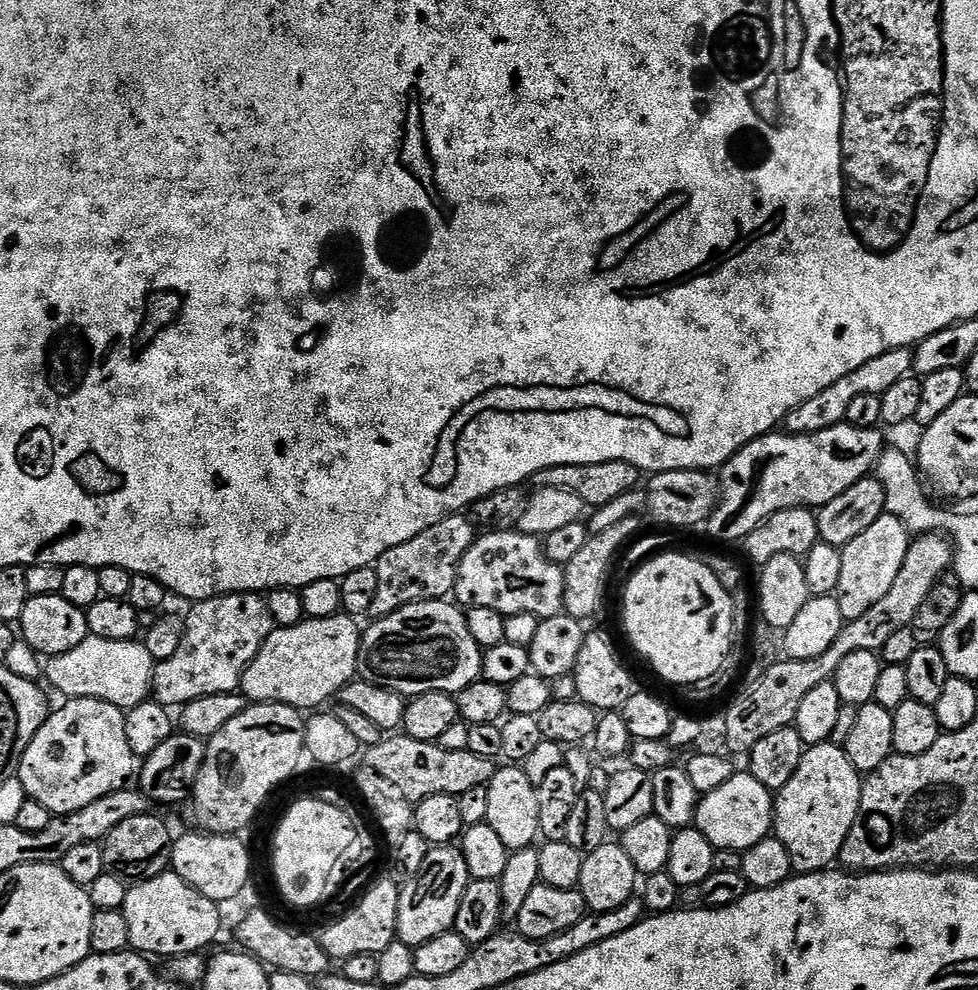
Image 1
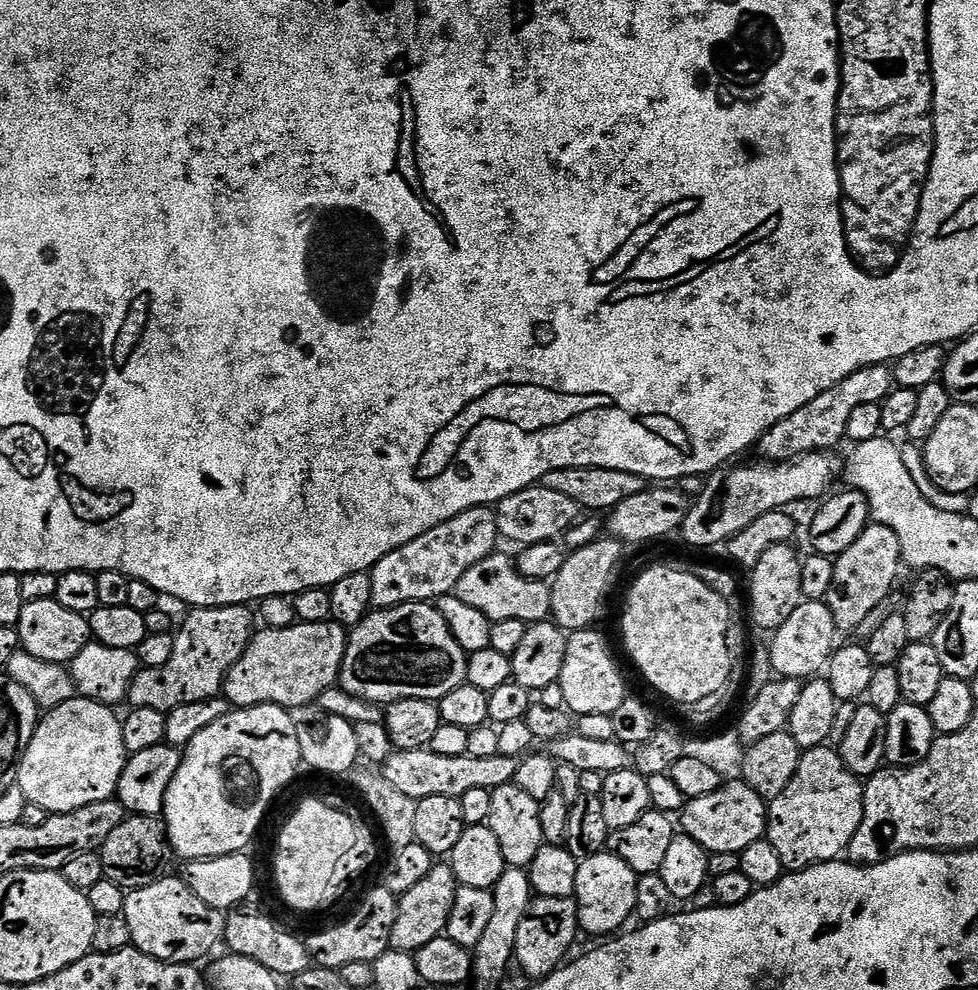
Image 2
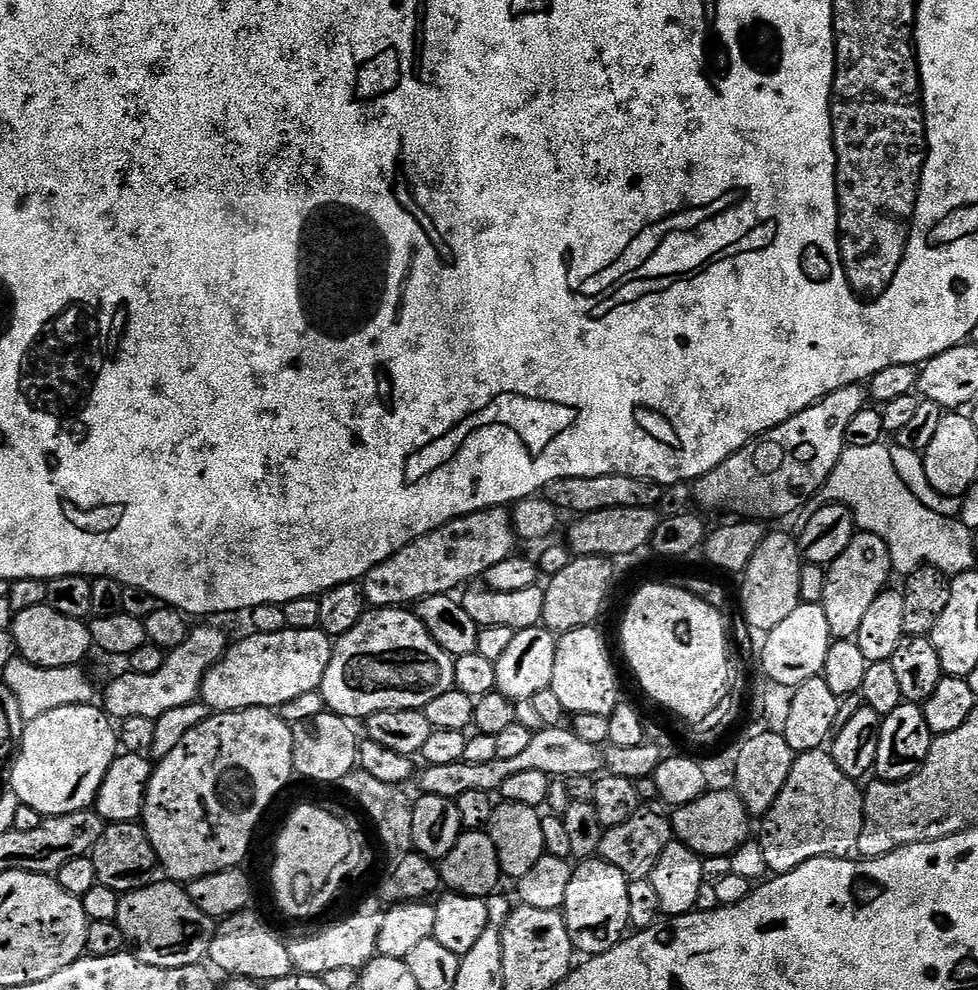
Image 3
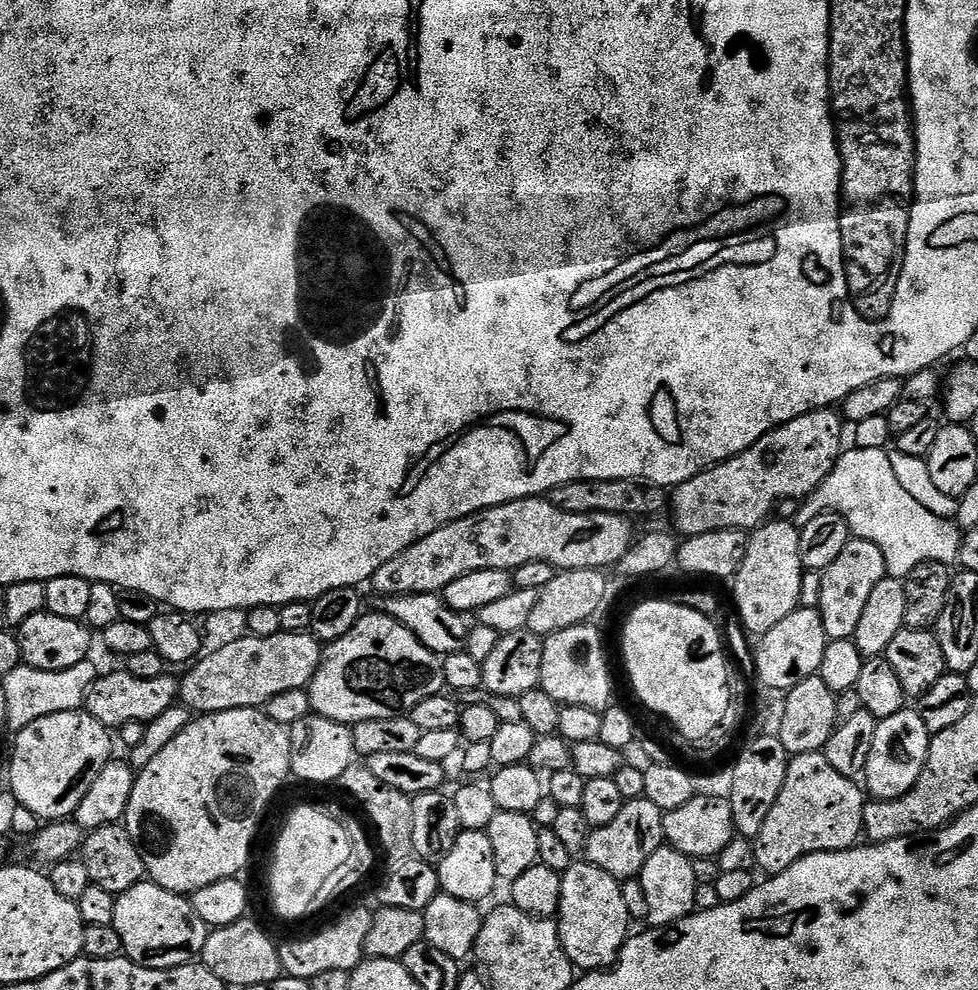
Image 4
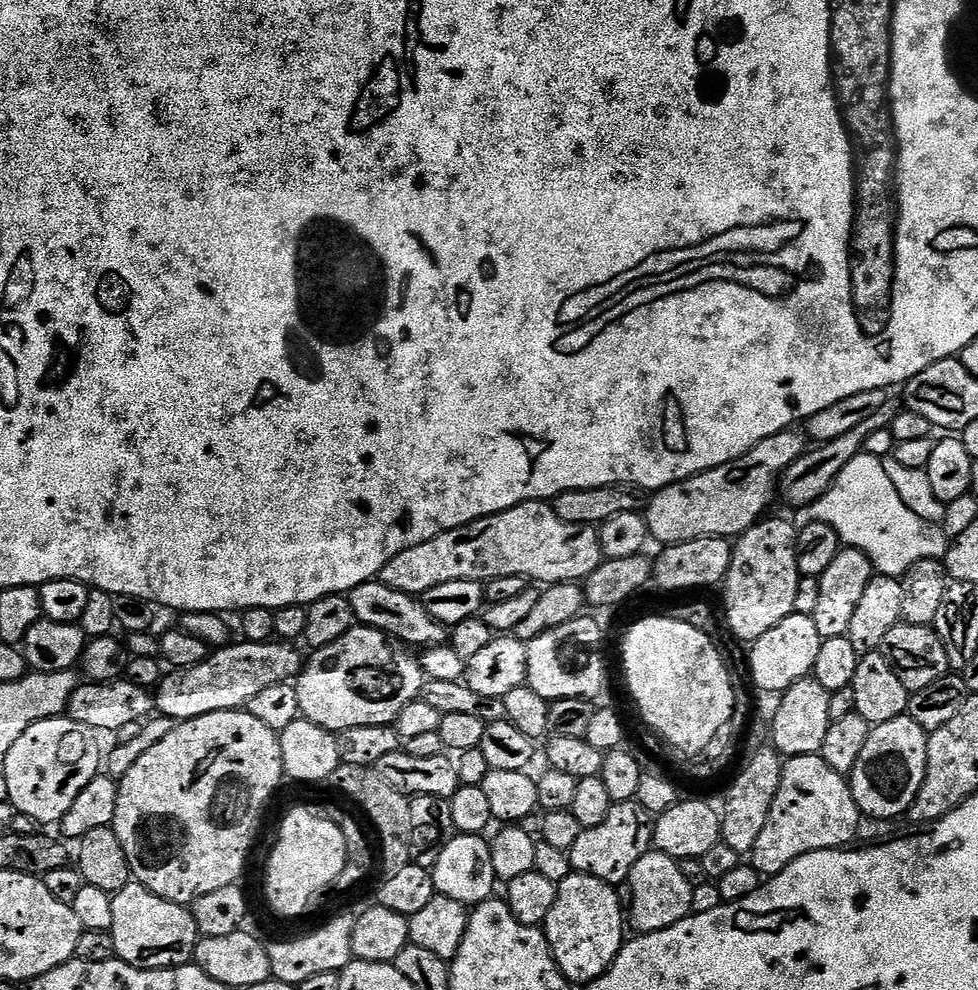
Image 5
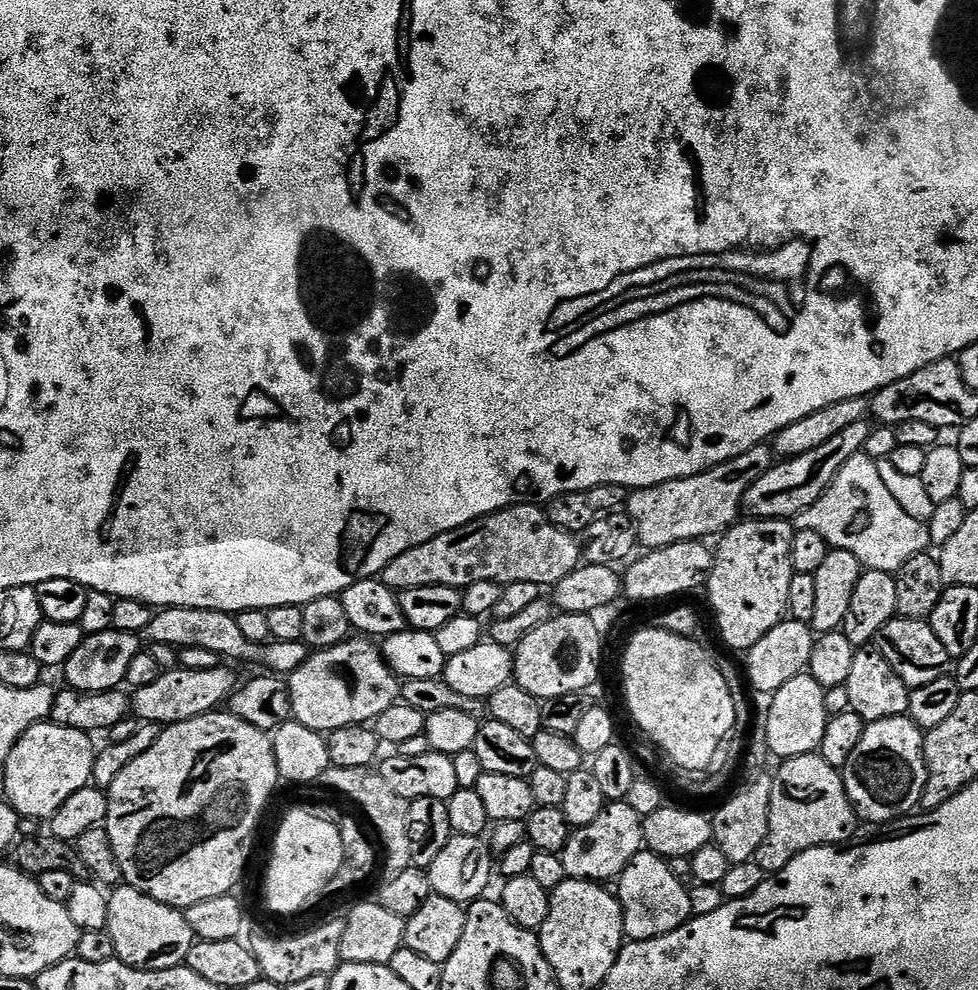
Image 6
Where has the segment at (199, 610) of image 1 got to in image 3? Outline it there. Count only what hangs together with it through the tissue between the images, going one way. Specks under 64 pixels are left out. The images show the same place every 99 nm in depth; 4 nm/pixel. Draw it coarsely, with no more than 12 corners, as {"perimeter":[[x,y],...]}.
{"perimeter":[[193,627],[154,674],[121,671],[104,688],[113,721],[155,720],[197,703],[202,678],[230,647]]}

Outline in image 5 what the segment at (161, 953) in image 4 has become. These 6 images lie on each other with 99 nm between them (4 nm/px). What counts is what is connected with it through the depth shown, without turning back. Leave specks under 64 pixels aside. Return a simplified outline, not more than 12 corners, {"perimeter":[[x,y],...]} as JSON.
{"perimeter":[[135,882],[112,897],[116,959],[189,963],[191,911]]}

